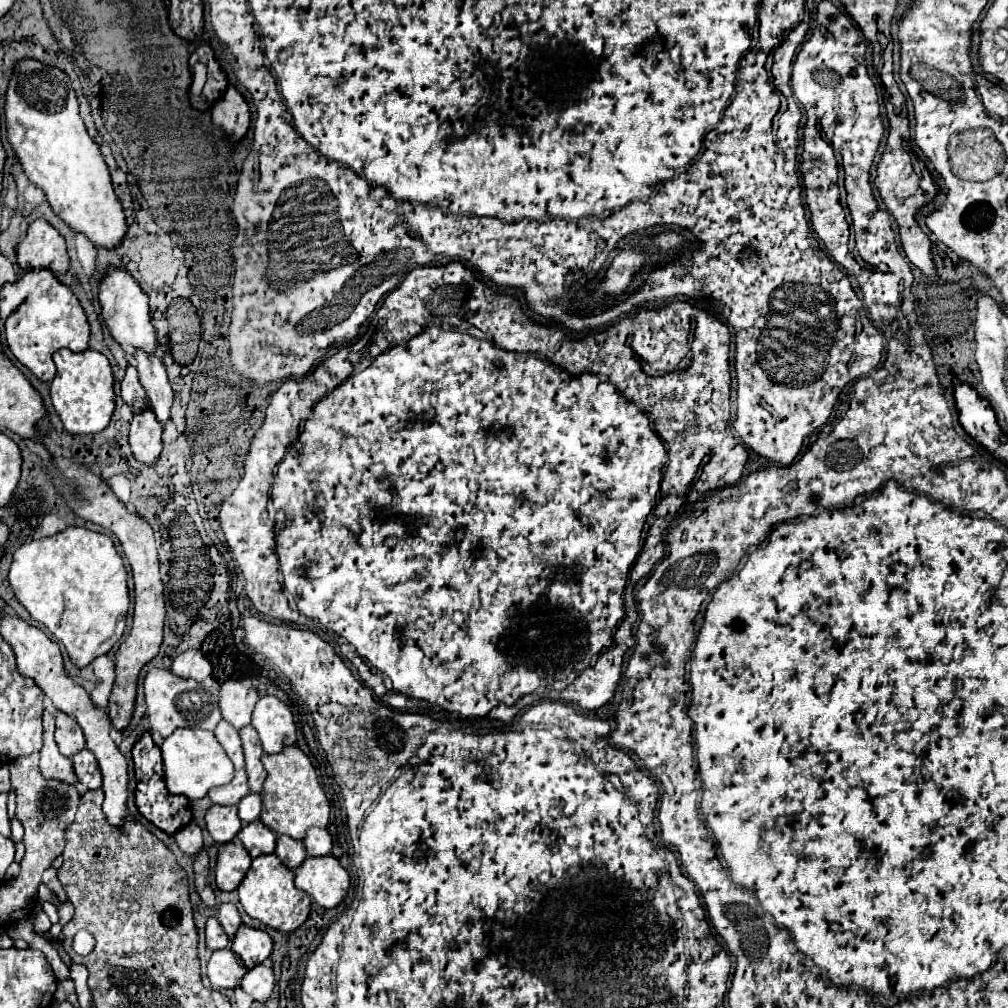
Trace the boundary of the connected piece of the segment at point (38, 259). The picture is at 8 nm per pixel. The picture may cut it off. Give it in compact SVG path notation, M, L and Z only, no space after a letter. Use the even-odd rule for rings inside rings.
M34 219L16 245L16 261L22 269L48 267L56 273L68 271L68 253L62 235L44 219Z

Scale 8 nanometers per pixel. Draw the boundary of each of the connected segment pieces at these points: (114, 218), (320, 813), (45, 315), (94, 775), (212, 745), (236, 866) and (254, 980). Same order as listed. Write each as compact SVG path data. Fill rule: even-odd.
M38 59L18 61L10 75L4 113L6 113L8 141L18 161L22 163L26 177L46 193L46 199L54 209L54 213L62 217L72 229L84 233L94 245L108 247L108 249L116 247L122 241L128 225L124 219L122 205L112 189L110 173L102 159L100 147L90 139L90 135L86 133L84 121L78 115L78 101L68 75L62 69L46 65Z
M288 745L280 753L264 753L262 765L268 771L262 797L262 815L260 821L270 827L276 835L288 835L292 839L302 839L308 827L326 827L330 817L330 801L326 799L322 785L318 783L316 769L310 763L308 755L296 747Z
M32 269L22 279L28 289L28 297L20 303L16 311L6 319L6 343L14 357L26 365L38 379L52 381L56 375L56 367L52 361L52 353L66 347L70 351L84 351L88 349L90 341L90 327L80 307L80 301L74 293L62 285L48 269Z
M82 749L72 757L74 771L78 777L78 783L84 789L98 789L102 787L102 775L98 769L98 761L94 761L94 755L88 749Z
M180 727L170 737L164 739L160 751L164 759L164 781L168 791L174 795L202 799L210 791L210 787L226 785L234 777L234 765L212 731Z
M230 841L218 847L218 861L216 861L216 885L222 891L232 891L240 885L246 871L250 869L252 857L244 849L242 843Z
M260 963L246 971L240 985L246 993L250 993L256 1001L266 1001L274 989L274 973L268 963Z

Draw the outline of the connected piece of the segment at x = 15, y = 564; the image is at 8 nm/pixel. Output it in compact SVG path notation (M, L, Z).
M66 527L52 537L32 539L16 549L8 571L8 581L16 599L26 607L26 611L58 641L62 641L76 667L86 667L98 655L108 653L124 633L126 613L130 607L126 569L120 553L114 547L114 541L104 533L96 533L86 527Z

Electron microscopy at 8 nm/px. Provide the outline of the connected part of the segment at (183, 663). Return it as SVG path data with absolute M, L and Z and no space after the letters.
M188 649L184 653L180 653L174 661L170 671L178 677L184 679L194 679L194 681L204 681L206 677L210 677L212 673L212 665L210 661L202 655L202 651L198 649Z

